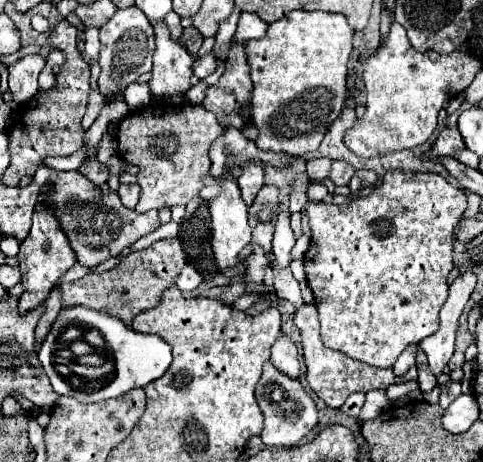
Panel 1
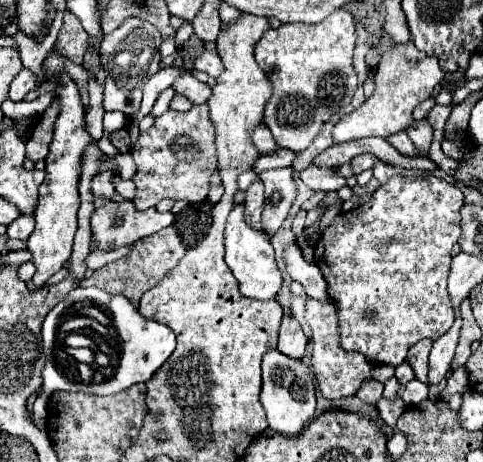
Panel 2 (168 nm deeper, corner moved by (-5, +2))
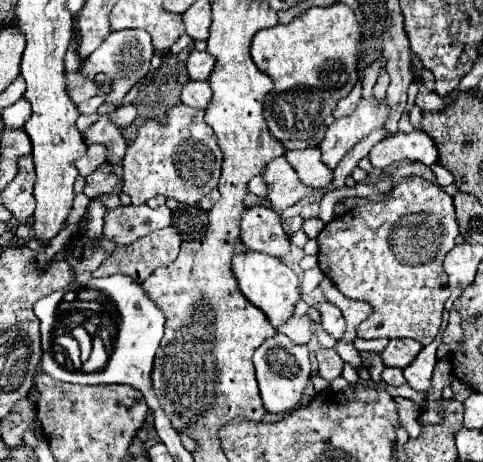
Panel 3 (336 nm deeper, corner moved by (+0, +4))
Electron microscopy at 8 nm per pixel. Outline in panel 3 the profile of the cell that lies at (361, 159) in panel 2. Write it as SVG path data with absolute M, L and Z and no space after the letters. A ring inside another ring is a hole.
M413 129L411 133L399 131L379 141L371 149L369 159L373 167L379 167L379 169L397 165L401 161L419 161L423 165L433 165L437 161L437 147L433 139L429 139L429 135L423 131L417 131L417 129Z

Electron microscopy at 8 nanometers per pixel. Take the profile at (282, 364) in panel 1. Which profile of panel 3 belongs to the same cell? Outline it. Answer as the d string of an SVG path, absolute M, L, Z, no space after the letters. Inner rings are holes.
M303 299L295 305L295 317L287 321L283 327L279 327L279 333L285 333L291 341L295 343L309 343L313 335L313 319L309 317L311 305L305 303Z

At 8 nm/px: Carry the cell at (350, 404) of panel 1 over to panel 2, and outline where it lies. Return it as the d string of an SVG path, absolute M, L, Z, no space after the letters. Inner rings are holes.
M364 381L362 387L358 389L356 397L362 399L364 403L376 405L376 401L382 397L382 391L384 391L384 385L382 383L378 383L378 381Z

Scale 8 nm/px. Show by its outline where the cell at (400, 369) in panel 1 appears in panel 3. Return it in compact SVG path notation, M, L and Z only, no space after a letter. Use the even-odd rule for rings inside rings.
M385 367L383 379L385 379L387 385L395 385L395 387L399 387L399 385L405 383L405 377L403 377L401 369L391 369L391 367Z

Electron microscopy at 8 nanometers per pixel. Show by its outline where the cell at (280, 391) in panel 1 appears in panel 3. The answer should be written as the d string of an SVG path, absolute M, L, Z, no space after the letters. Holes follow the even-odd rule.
M275 333L273 337L269 337L257 347L253 355L253 363L255 363L257 381L259 381L261 399L263 399L265 409L271 413L287 413L287 411L297 409L303 389L307 385L309 373L311 373L307 345L297 345L287 335Z

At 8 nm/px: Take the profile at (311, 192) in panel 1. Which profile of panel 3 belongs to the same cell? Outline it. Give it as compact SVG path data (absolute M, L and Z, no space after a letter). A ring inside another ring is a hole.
M319 147L287 149L285 159L297 171L301 181L311 185L311 187L327 187L333 179L333 171L329 167L325 167L321 161Z

